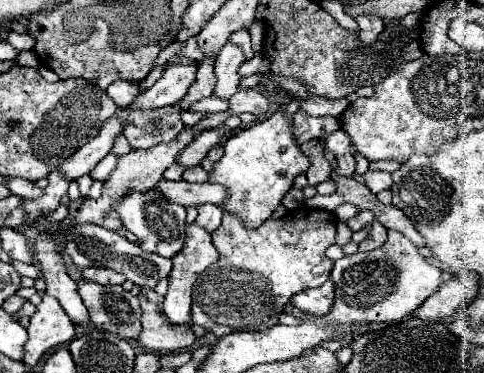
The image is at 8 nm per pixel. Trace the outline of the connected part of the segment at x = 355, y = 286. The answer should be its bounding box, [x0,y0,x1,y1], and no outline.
[323,229,443,325]

